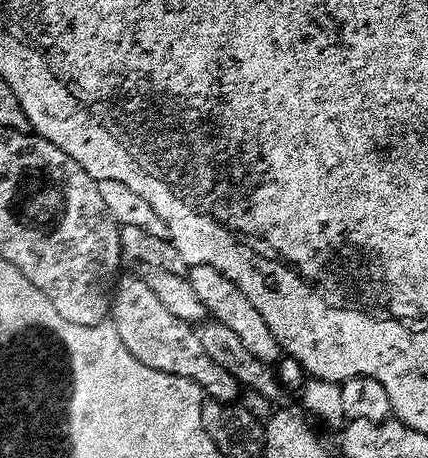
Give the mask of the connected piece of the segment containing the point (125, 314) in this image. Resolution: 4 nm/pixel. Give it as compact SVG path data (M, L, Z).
M141 277L122 278L115 283L110 301L116 306L116 326L120 326L120 338L128 342L128 350L132 350L132 354L140 354L144 362L152 362L154 370L161 370L166 374L184 372L184 378L186 378L186 372L188 377L194 376L196 358L194 358L194 364L184 362L182 350L186 346L184 342L180 342L180 338L190 338L188 334L193 327L189 323L170 316L170 312L166 312L166 307L158 304L158 296L150 292L150 288Z

